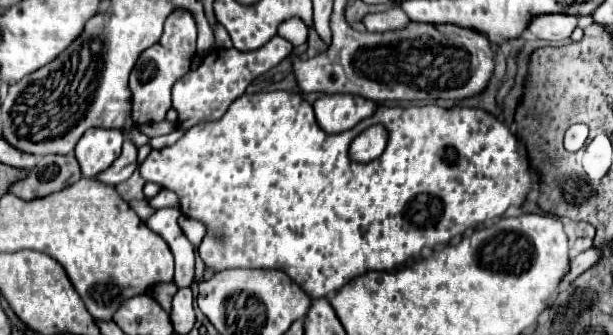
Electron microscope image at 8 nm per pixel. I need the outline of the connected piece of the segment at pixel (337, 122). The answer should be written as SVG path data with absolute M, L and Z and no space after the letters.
M325 94L313 102L315 118L327 134L351 130L377 110L377 102L355 94Z

